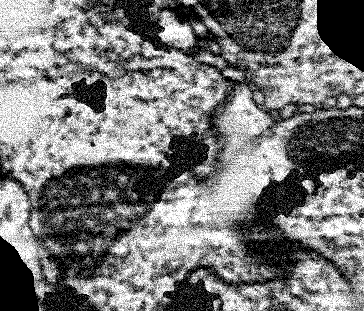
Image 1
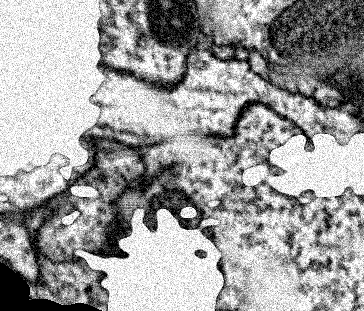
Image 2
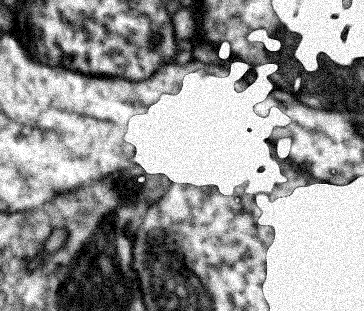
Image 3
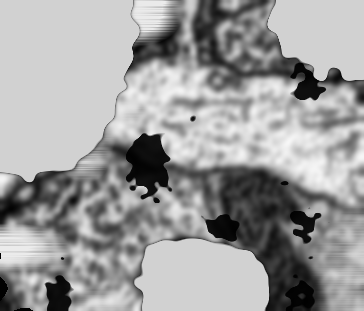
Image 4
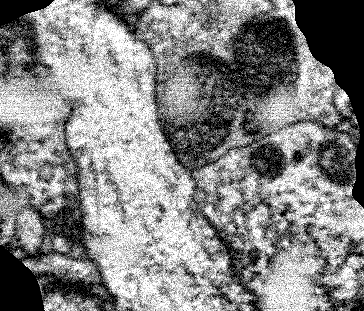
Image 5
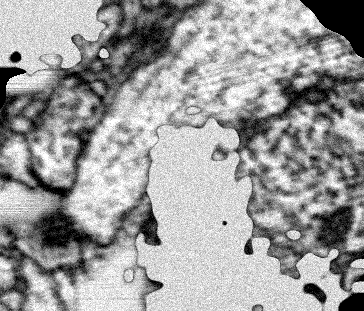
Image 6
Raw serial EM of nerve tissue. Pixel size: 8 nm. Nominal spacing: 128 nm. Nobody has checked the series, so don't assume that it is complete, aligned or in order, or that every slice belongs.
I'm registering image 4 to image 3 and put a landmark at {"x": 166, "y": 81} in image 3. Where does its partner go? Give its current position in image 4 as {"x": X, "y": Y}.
{"x": 218, "y": 80}

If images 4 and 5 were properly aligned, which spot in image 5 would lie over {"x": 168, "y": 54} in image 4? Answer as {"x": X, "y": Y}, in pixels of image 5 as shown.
{"x": 91, "y": 254}

